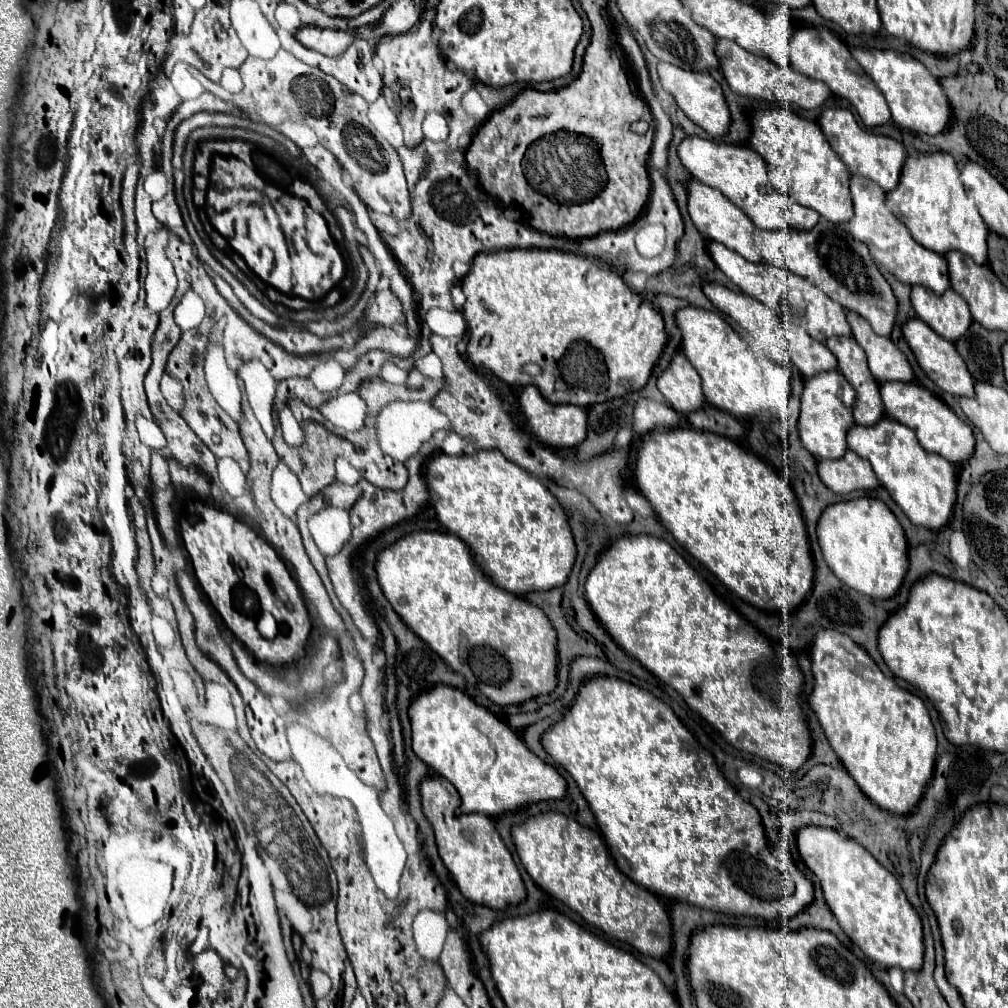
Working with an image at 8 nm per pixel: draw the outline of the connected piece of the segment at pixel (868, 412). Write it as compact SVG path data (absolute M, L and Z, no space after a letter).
M833 336L827 346L837 358L839 372L855 388L857 398L853 406L855 424L873 424L883 418L883 404L879 396L879 382L867 368L867 358L861 346L851 336Z

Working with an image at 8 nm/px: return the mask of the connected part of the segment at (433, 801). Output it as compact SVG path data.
M429 776L421 782L419 790L421 790L423 814L425 814L425 818L429 820L431 828L435 832L435 842L437 842L439 856L441 856L445 868L449 870L449 874L453 876L459 892L475 904L481 904L481 906L487 906L487 908L497 908L497 910L505 908L507 904L521 902L525 898L525 886L523 886L521 874L519 874L509 850L505 848L503 840L499 838L499 834L493 826L493 820L489 816L483 816L483 814L457 814L455 816L455 810L459 808L459 796L457 796L457 790L453 788L453 784L447 782L445 778Z

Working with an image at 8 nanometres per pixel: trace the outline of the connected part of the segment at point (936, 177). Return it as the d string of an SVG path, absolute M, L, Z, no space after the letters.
M925 152L917 158L907 156L899 184L887 194L885 204L921 246L939 254L957 250L971 256L977 264L985 264L989 228L977 208L967 200L957 162L951 154Z

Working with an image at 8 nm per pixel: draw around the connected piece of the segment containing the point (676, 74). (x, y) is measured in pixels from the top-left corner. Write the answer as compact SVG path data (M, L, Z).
M659 62L657 72L659 72L661 86L677 100L677 106L697 126L701 126L711 136L723 136L727 132L729 122L731 122L731 114L729 114L729 108L725 104L725 96L723 96L723 90L721 90L719 82L715 82L707 72L681 70L681 68L677 68L677 66L669 64L669 62Z

